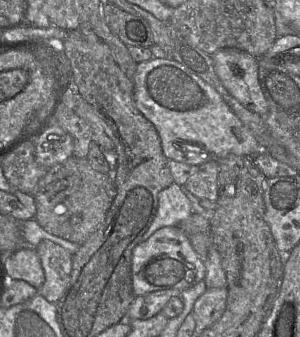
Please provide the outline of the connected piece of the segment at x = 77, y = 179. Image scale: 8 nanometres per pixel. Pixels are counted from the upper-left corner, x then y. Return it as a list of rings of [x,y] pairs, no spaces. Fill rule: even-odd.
[[[70,157],[47,170],[35,190],[35,219],[52,235],[83,244],[101,225],[117,194],[113,174],[95,170],[86,158]]]

